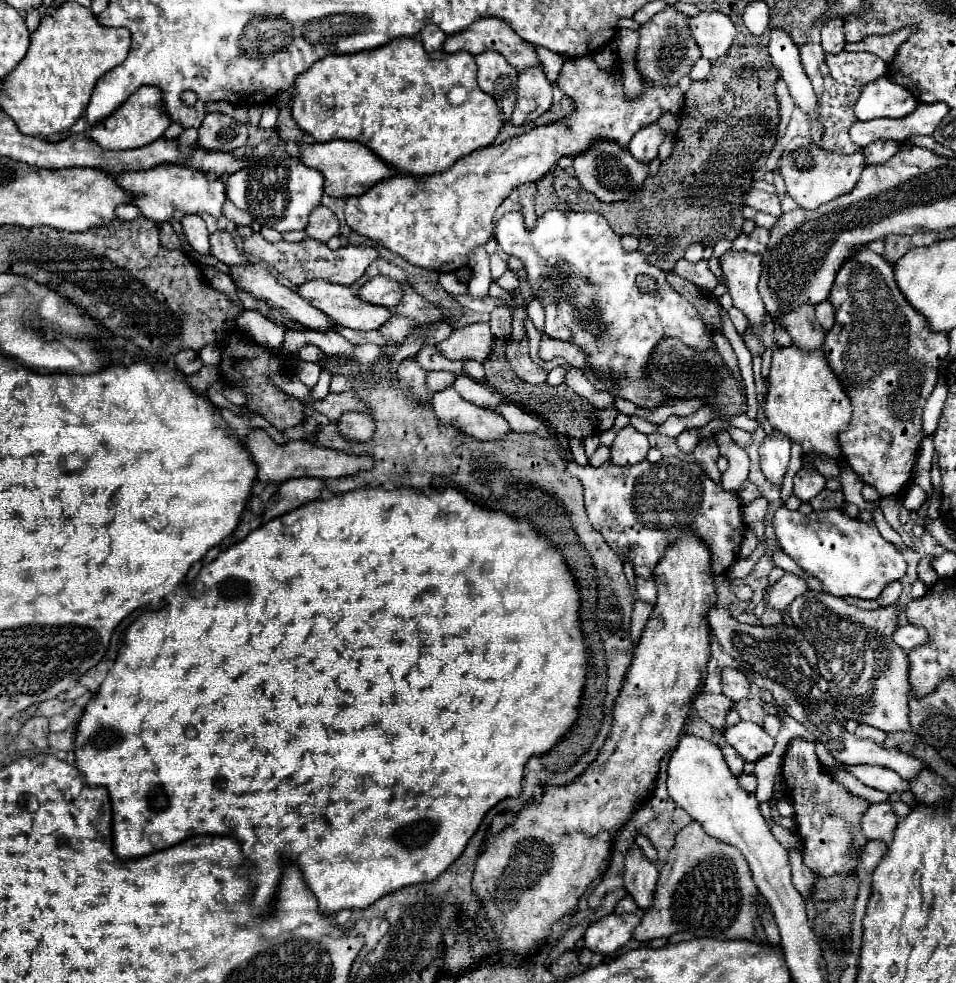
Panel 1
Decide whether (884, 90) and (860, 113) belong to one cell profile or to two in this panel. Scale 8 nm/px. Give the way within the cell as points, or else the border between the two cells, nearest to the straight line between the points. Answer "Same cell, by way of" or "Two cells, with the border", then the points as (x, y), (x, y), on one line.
Same cell, by way of (873, 104)

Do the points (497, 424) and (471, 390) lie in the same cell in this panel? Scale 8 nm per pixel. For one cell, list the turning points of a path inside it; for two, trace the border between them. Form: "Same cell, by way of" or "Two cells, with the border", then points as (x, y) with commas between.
Two cells, with the border (453, 386), (453, 389), (460, 393), (463, 399), (479, 407), (497, 411)

